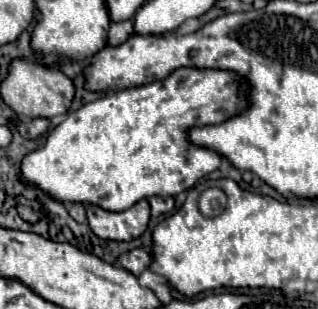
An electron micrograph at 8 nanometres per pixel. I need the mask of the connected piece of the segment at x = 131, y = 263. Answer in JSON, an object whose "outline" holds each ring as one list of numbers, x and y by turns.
{"outline":[[134,248,134,250,126,252,126,254,122,254,122,256,118,258,118,264,120,264,124,270,132,272,134,276,138,276,138,274,142,274,142,272,148,268,148,264,150,264,150,254,144,252,144,250,140,250,140,248]]}

